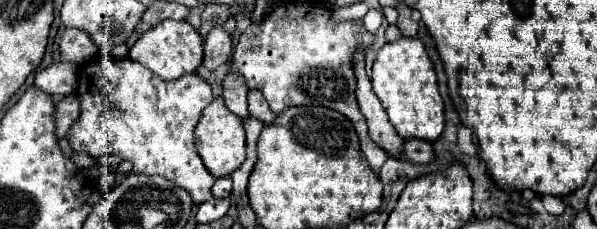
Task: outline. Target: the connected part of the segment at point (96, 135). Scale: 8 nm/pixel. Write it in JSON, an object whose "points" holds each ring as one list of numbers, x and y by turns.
{"points":[[97,53,95,57,79,65,75,95,79,97,79,119,71,125,67,133,67,141,73,151,87,153,91,157,103,157,107,153,113,153,123,161,131,161,131,173,135,175,163,175,165,179,183,187,191,195,195,205,211,199,211,185,215,177,207,173,193,141,193,129,203,113,203,107,207,107,213,99,211,87,201,75,187,73,173,81,163,81,151,75,147,67,129,57,119,59]]}

